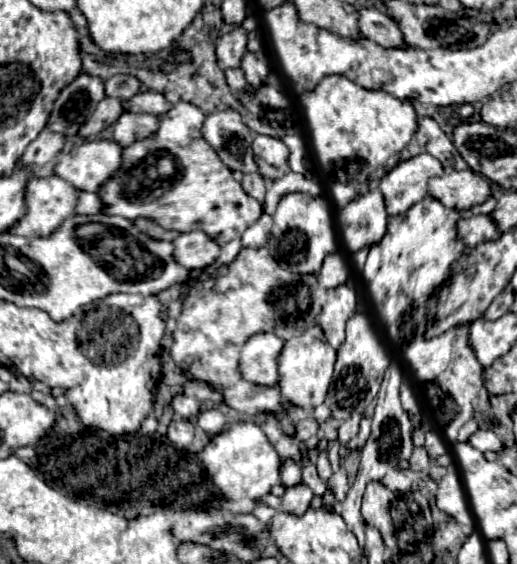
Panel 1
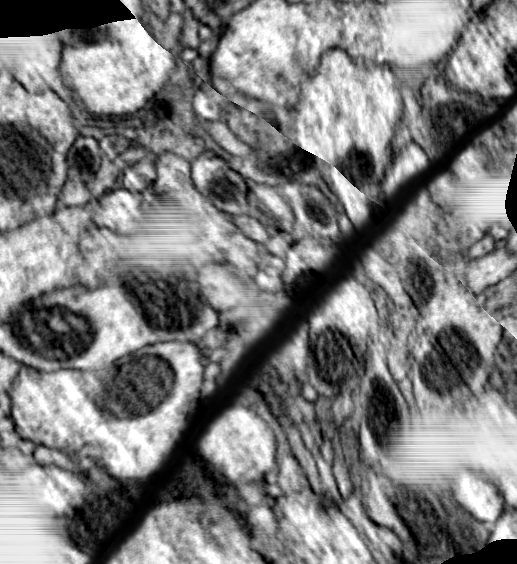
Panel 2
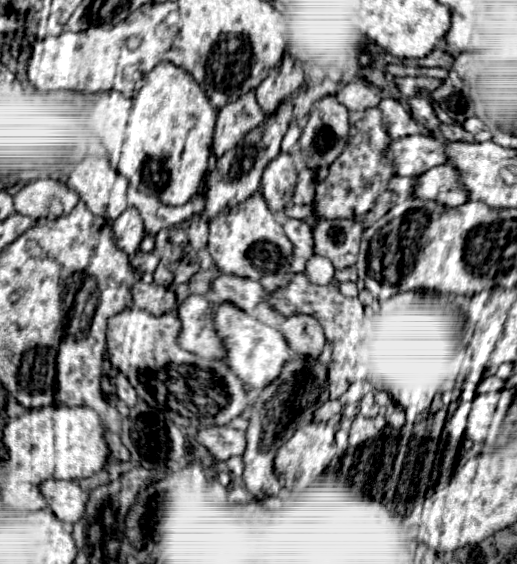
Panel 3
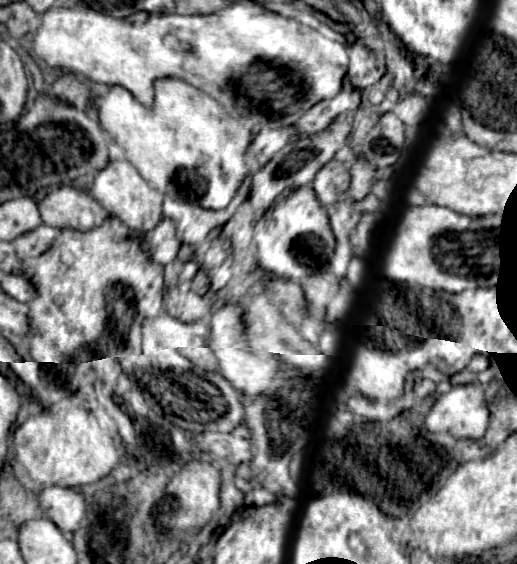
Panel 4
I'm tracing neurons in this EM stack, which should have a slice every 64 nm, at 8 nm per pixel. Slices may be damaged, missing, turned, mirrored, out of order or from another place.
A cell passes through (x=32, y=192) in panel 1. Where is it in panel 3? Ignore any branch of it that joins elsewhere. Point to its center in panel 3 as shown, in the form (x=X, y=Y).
(x=438, y=184)

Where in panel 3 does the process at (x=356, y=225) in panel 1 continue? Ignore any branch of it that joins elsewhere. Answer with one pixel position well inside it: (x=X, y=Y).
(x=127, y=229)

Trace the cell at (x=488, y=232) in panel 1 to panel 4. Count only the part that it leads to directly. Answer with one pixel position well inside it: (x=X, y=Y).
(x=29, y=246)

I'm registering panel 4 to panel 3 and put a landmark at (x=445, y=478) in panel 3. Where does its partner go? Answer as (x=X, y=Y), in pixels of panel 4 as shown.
(x=437, y=482)

